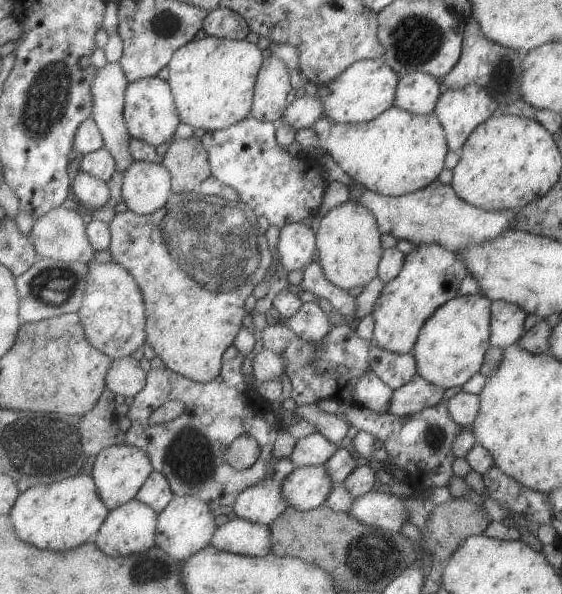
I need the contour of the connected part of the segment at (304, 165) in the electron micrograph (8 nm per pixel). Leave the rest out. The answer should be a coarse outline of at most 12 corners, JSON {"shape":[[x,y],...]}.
{"shape":[[251,115],[206,132],[212,175],[281,229],[317,215],[328,181]]}

